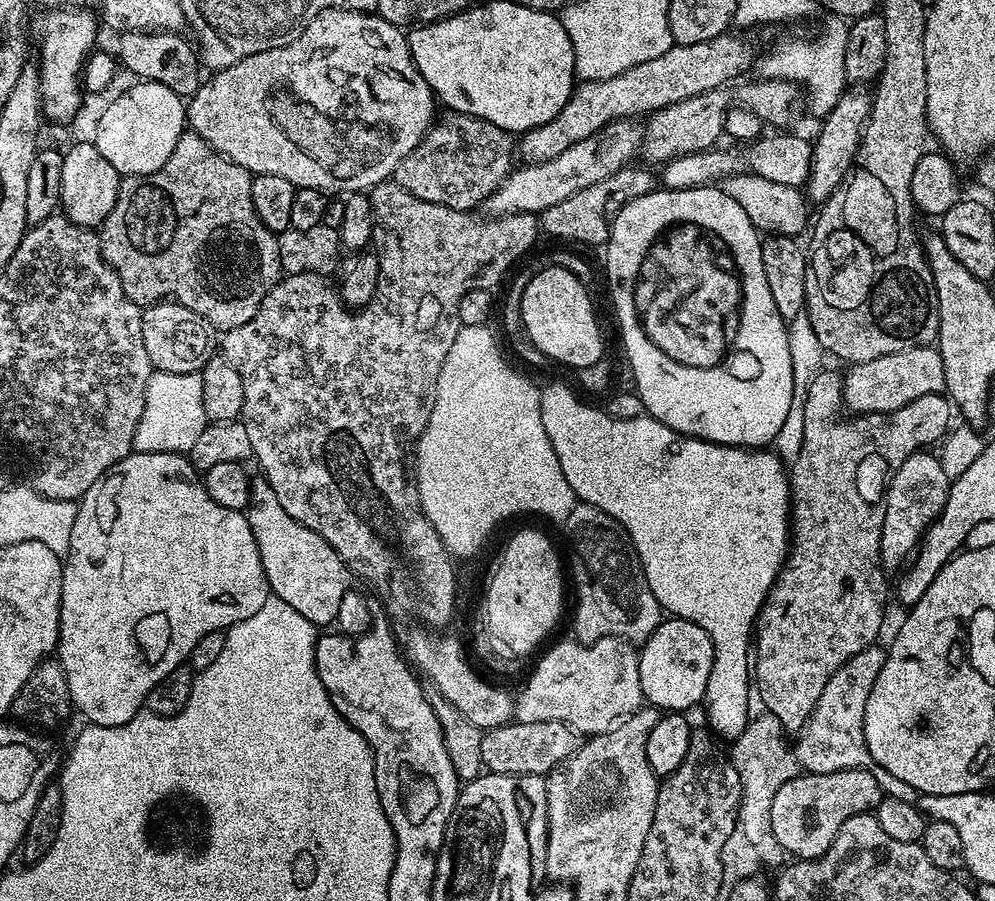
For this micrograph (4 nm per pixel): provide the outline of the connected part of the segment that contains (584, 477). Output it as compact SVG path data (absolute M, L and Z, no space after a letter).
M548 384L540 388L540 409L542 426L546 426L546 438L550 438L550 446L554 446L554 454L558 454L558 466L562 466L562 474L566 474L566 482L570 482L576 497L585 504L598 506L598 510L610 514L610 518L614 518L628 531L646 582L650 590L654 590L654 598L658 598L661 609L675 619L702 626L702 630L710 634L710 642L714 646L714 666L710 666L710 679L706 682L702 708L705 708L704 716L708 719L707 727L717 737L725 736L725 741L728 742L735 740L742 734L742 730L746 730L750 719L748 703L751 702L752 696L754 700L754 684L750 679L750 649L754 644L756 618L769 590L774 586L776 576L784 566L790 547L790 489L785 461L772 450L735 448L725 444L712 444L709 440L699 440L693 436L684 436L647 414L638 418L614 418L603 407L595 408L592 404L583 404L564 384Z

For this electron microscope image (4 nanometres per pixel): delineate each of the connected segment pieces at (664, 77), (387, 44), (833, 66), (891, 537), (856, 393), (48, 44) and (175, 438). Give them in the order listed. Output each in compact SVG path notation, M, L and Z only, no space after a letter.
M732 35L710 38L710 42L694 42L694 46L673 44L670 50L666 50L666 54L632 66L630 70L618 74L618 78L577 83L566 106L562 106L553 120L519 137L519 159L521 156L524 164L550 162L550 158L558 158L562 150L574 146L574 142L582 142L582 138L590 138L590 134L602 130L610 122L644 118L674 102L694 98L694 94L706 94L715 88L731 85L731 80L739 81L743 72L751 68L753 71L758 52L752 49L750 41Z
M343 6L322 10L286 46L278 46L274 50L262 50L262 54L250 54L250 58L242 58L242 62L234 62L234 66L213 71L212 76L203 81L200 89L194 93L186 104L186 124L193 132L197 132L201 138L214 151L222 154L230 162L242 166L247 172L253 174L278 174L278 178L286 178L297 188L309 188L325 194L347 194L350 192L364 192L371 190L378 184L383 184L395 173L398 162L422 142L422 138L428 133L437 115L438 101L432 95L430 86L412 61L412 55L408 49L408 37L401 29L386 22L378 14L371 12L355 12Z
M828 28L824 32L824 40L812 40L809 44L803 44L800 40L788 40L781 46L780 52L759 57L759 75L766 80L780 80L799 86L806 93L806 104L807 107L808 104L812 107L813 114L817 118L826 117L830 114L830 110L834 110L834 106L840 101L840 95L846 90L844 38L843 31Z
M917 450L898 466L898 470L892 473L888 481L888 490L884 493L884 517L882 518L882 542L880 543L880 563L885 569L903 569L909 563L910 557L920 547L920 540L924 537L924 532L933 520L940 517L940 511L946 506L946 498L950 481L946 470L942 470L939 455L933 454L928 450Z
M932 346L898 350L898 354L883 355L882 358L870 359L869 362L853 364L846 371L842 378L844 381L843 405L847 411L857 415L893 412L920 397L945 391L945 366L942 364L939 351Z
M69 6L67 8L49 8L39 13L41 16L36 21L31 21L30 28L36 31L36 42L34 38L34 44L40 47L40 61L38 61L38 67L40 69L40 107L42 109L42 116L45 121L48 120L72 120L76 116L76 111L80 108L80 92L82 93L82 73L84 71L84 64L88 61L89 56L92 55L96 44L96 24L98 28L98 20L95 15L92 16L84 8L75 8L75 6Z
M153 371L146 382L142 416L134 430L132 447L137 452L179 452L186 454L198 442L202 430L209 423L206 406L202 406L202 378L199 372L190 374L170 374L169 372Z

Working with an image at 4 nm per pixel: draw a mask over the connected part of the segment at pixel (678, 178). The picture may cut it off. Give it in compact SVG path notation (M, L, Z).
M764 134L751 145L752 148L743 156L740 152L727 152L723 146L717 146L706 152L695 152L694 154L686 154L682 158L674 158L669 160L667 164L663 165L662 172L664 172L664 180L662 176L662 184L665 189L673 188L674 190L686 190L687 188L699 188L701 186L712 186L717 182L723 182L729 176L739 173L740 168L744 164L744 160L749 164L751 175L761 176L770 182L778 182L785 184L791 188L803 189L808 183L808 175L812 169L812 144L809 141L804 141L800 136L784 136L788 134L772 134L776 136L769 136Z

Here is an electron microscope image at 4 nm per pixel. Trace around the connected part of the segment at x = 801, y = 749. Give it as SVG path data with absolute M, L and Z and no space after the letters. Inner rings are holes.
M873 646L850 657L836 673L826 682L822 690L822 698L807 713L808 721L800 732L796 744L794 740L794 755L797 764L805 773L833 774L835 771L851 768L871 769L878 786L884 796L897 796L902 802L916 804L918 793L914 786L894 778L890 770L882 770L882 766L872 763L872 755L866 746L864 733L864 715L866 714L866 698L870 698L870 690L874 690L874 678L878 678L878 670L884 665L885 649Z

